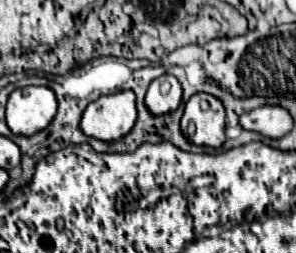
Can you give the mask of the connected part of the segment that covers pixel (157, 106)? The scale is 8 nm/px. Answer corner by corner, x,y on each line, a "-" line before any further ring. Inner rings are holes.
163,74
159,78
155,78
147,90
147,108
153,112
153,114
167,114
167,112
173,112
179,108
181,104
181,98
183,98
183,88
179,84
179,80
175,76
169,76
169,74
-
163,82
169,82
171,84
171,90
167,94
161,92
161,84

